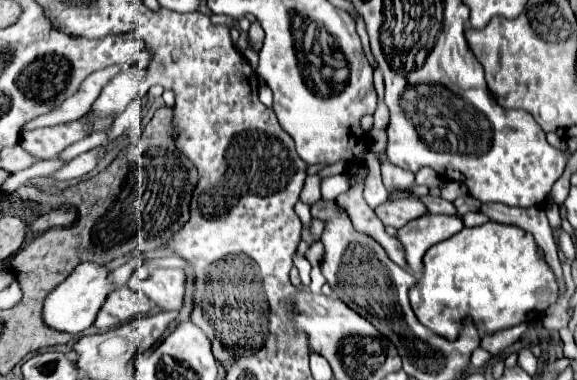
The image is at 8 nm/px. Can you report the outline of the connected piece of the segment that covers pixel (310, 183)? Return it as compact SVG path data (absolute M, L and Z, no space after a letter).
M313 174L313 176L307 176L305 180L305 186L303 186L303 194L301 194L301 202L307 202L307 204L315 204L321 200L321 176L319 174Z

